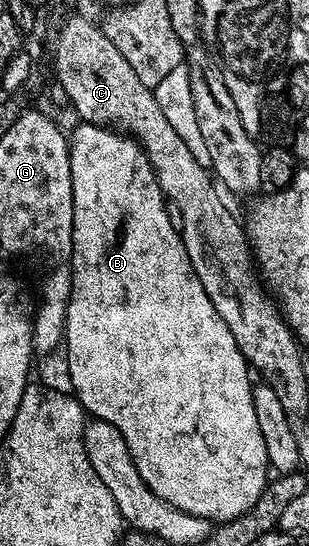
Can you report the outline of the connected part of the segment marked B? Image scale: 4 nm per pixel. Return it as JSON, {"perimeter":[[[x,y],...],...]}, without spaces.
{"perimeter":[[[78,122],[76,126],[73,135],[71,131],[69,139],[73,178],[73,253],[71,256],[73,280],[65,314],[63,340],[63,354],[67,357],[67,365],[71,369],[73,395],[90,416],[99,417],[104,423],[115,425],[115,429],[123,433],[123,441],[127,441],[127,449],[131,449],[135,469],[139,469],[139,477],[147,481],[147,489],[151,489],[155,497],[167,501],[167,505],[188,515],[203,517],[217,525],[227,523],[255,506],[271,475],[271,468],[267,461],[267,445],[263,445],[263,433],[259,430],[259,421],[255,417],[253,401],[255,383],[254,380],[249,380],[251,368],[243,353],[239,353],[239,345],[235,345],[235,337],[231,337],[231,329],[227,329],[223,317],[215,313],[215,305],[211,305],[211,297],[207,297],[207,292],[204,291],[191,265],[191,257],[187,257],[187,249],[181,240],[180,230],[175,225],[171,225],[171,217],[167,217],[166,197],[161,192],[155,169],[141,144],[112,126],[101,127],[97,123],[83,122]]]}

